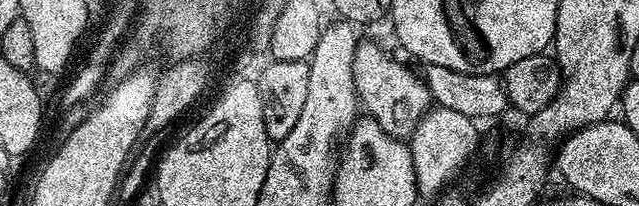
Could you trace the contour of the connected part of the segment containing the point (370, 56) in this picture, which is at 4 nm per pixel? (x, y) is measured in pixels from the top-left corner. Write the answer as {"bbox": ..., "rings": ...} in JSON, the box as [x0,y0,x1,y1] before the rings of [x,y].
{"bbox":[353,41,431,140],"rings":[[[358,41],[353,65],[355,88],[360,105],[393,138],[408,140],[413,137],[419,120],[431,109],[429,89],[424,77],[397,58],[392,58],[377,42]]]}

